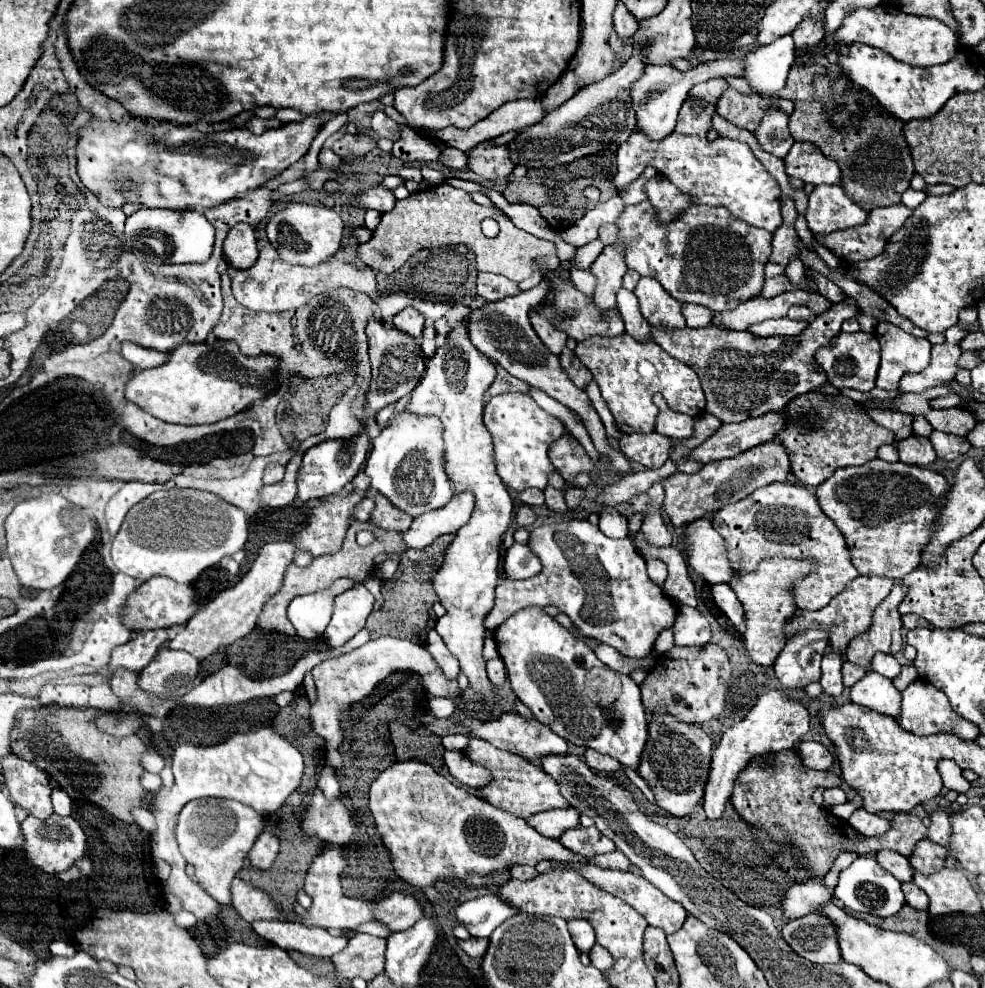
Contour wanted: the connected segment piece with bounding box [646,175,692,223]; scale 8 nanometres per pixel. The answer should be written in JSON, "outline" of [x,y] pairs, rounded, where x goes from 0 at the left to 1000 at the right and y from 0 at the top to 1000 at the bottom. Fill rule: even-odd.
{"outline":[[[666,177],[656,185],[656,195],[660,205],[664,207],[670,226],[680,226],[688,220],[692,212],[698,212],[703,205],[694,195],[688,193],[686,187],[682,187],[676,179]]]}

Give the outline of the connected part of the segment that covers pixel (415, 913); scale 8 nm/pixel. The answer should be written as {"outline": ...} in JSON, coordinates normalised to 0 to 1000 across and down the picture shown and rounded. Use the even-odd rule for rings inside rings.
{"outline":[[[400,904],[388,912],[382,914],[382,934],[390,936],[396,944],[412,942],[428,928],[426,914],[408,904]]]}

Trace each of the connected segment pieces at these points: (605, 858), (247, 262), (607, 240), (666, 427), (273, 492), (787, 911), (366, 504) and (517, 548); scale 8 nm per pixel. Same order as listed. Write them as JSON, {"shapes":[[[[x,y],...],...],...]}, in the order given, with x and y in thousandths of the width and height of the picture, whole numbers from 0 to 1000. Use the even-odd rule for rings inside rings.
{"shapes":[[[[629,861],[615,863],[615,865],[609,865],[609,867],[601,867],[599,871],[605,873],[605,876],[611,876],[611,878],[623,878],[623,880],[629,880],[629,882],[638,882],[638,878],[640,878],[638,867],[634,867],[634,863],[629,863]]],[[[244,226],[234,232],[227,242],[227,262],[238,272],[252,272],[260,266],[260,236],[254,228]]],[[[615,226],[609,230],[609,244],[613,248],[621,248],[625,244],[625,238],[627,238],[627,230],[623,226]]],[[[670,410],[670,422],[666,424],[664,436],[684,444],[698,444],[705,438],[705,424],[694,418],[686,418],[676,410]]],[[[303,459],[290,471],[290,481],[284,489],[268,491],[268,495],[264,495],[264,515],[284,515],[284,513],[290,513],[298,507],[298,503],[301,503],[301,481],[303,481],[305,467],[307,467],[307,461]]],[[[824,890],[820,894],[804,896],[800,900],[798,908],[800,908],[800,916],[798,914],[794,916],[798,930],[810,930],[814,926],[820,926],[820,924],[824,924],[826,918],[837,916],[845,910],[843,902],[839,900],[835,890]]],[[[370,503],[370,505],[361,511],[361,515],[359,515],[359,521],[357,521],[359,527],[374,527],[378,515],[380,515],[380,505],[378,505],[378,503]]],[[[522,550],[520,554],[514,556],[512,564],[512,582],[514,586],[536,586],[546,582],[550,576],[548,566],[540,560],[540,556],[532,550]]]]}

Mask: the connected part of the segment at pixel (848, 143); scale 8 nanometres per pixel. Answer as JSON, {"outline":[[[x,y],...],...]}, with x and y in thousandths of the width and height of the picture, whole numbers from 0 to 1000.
{"outline":[[[806,64],[796,90],[792,90],[790,98],[798,98],[806,102],[806,116],[802,116],[802,137],[806,143],[822,143],[835,151],[837,157],[845,159],[853,173],[853,189],[857,195],[877,212],[885,214],[889,210],[902,210],[914,205],[916,195],[924,189],[924,181],[928,179],[928,165],[922,151],[922,145],[918,141],[918,122],[895,116],[889,108],[889,102],[875,92],[871,92],[871,102],[877,106],[879,114],[873,120],[867,120],[873,129],[859,129],[857,133],[849,131],[843,124],[843,114],[839,112],[839,106],[824,94],[824,84],[828,78],[839,76],[837,66],[824,64],[824,66],[812,66]]]}

